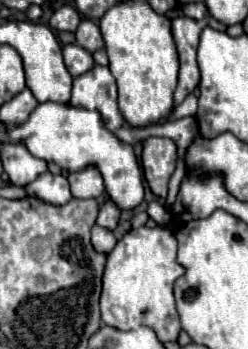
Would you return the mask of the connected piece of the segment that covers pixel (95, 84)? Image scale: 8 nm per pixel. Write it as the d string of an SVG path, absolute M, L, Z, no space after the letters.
M94 65L90 71L74 79L70 105L100 111L110 131L116 131L118 127L124 125L124 117L118 109L116 99L118 99L116 81L108 67Z

